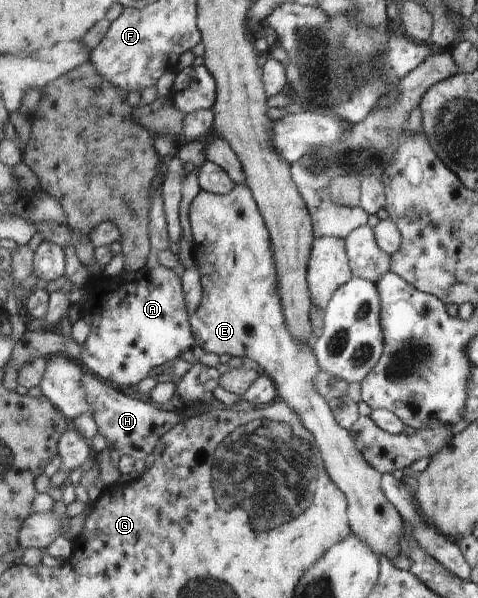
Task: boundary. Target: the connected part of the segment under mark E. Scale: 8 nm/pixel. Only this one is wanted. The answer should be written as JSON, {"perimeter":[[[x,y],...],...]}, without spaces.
{"perimeter":[[[235,183],[227,195],[219,195],[200,190],[189,209],[189,223],[193,233],[193,255],[198,265],[203,289],[200,305],[191,316],[195,339],[199,347],[215,355],[231,355],[245,361],[253,360],[275,385],[279,397],[297,415],[305,428],[315,437],[321,453],[320,463],[325,466],[331,480],[342,489],[350,501],[351,532],[359,535],[375,555],[390,555],[390,560],[399,555],[399,539],[403,537],[403,521],[399,511],[387,499],[382,489],[382,473],[367,463],[361,450],[354,443],[353,434],[335,420],[327,399],[323,399],[315,387],[313,379],[321,371],[311,344],[297,343],[287,331],[281,299],[277,293],[277,269],[265,219],[258,211],[246,183]]]}

